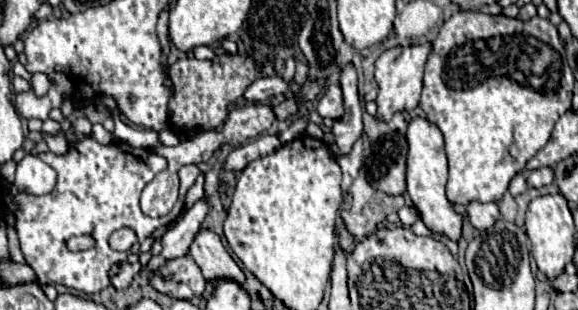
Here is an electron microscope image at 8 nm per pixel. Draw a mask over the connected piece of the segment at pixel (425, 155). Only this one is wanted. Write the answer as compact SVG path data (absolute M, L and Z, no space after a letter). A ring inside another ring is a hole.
M413 117L407 123L405 137L409 143L407 153L407 193L421 213L421 219L425 225L433 231L445 233L449 239L457 241L461 237L461 215L453 211L453 205L445 197L445 185L447 185L447 157L443 149L443 133L435 123L431 123L425 117Z

